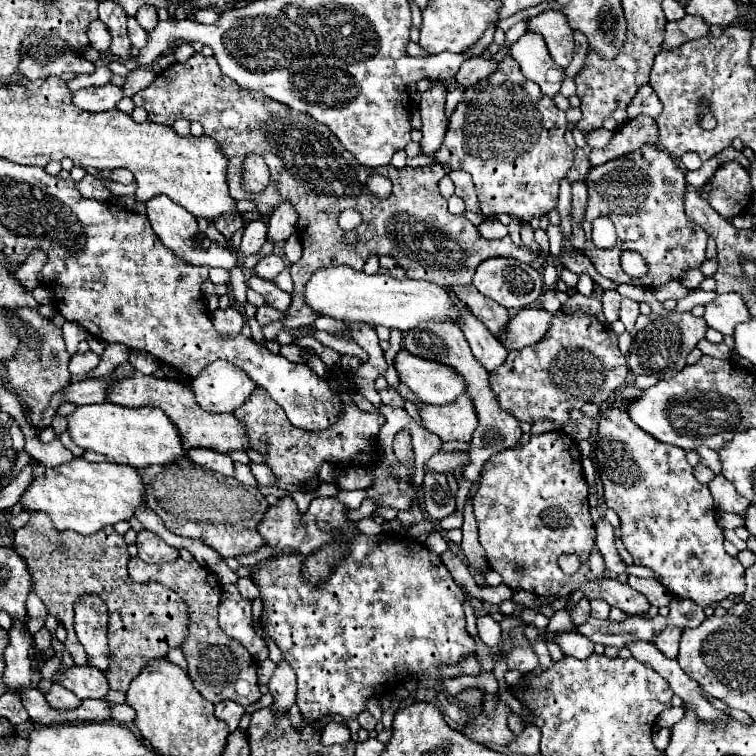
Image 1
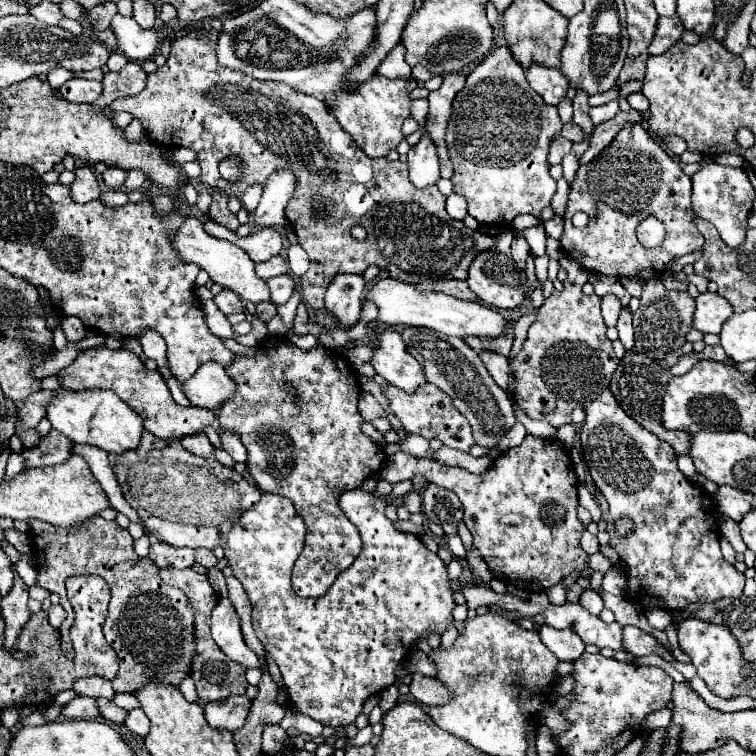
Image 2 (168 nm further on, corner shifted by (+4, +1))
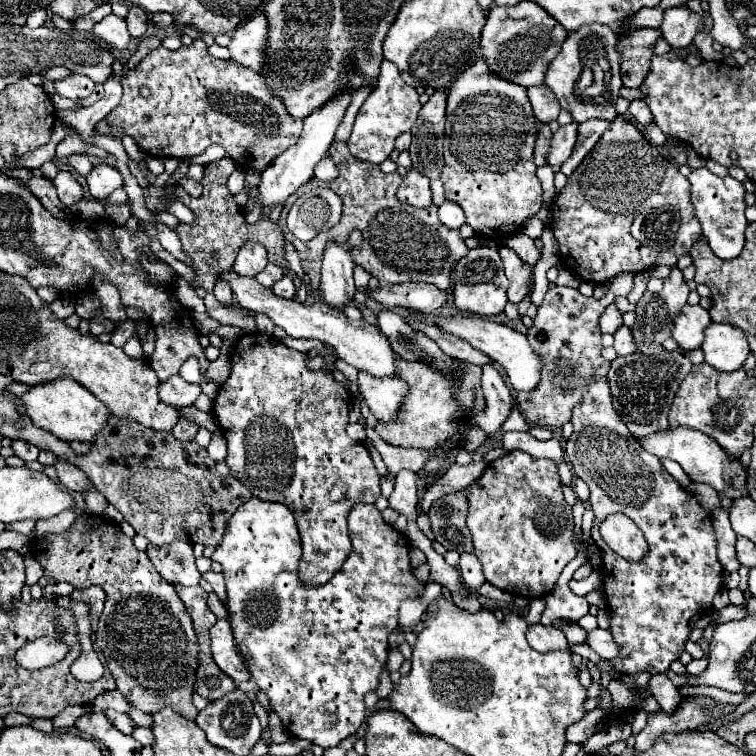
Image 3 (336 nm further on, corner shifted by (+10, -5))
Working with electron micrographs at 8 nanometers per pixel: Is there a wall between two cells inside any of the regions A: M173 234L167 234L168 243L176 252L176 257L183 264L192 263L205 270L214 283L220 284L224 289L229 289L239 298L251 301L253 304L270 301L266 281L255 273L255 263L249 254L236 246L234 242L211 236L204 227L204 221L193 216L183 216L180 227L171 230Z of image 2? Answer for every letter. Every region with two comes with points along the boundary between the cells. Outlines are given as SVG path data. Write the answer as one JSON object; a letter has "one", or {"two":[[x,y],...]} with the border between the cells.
{"A":"one"}

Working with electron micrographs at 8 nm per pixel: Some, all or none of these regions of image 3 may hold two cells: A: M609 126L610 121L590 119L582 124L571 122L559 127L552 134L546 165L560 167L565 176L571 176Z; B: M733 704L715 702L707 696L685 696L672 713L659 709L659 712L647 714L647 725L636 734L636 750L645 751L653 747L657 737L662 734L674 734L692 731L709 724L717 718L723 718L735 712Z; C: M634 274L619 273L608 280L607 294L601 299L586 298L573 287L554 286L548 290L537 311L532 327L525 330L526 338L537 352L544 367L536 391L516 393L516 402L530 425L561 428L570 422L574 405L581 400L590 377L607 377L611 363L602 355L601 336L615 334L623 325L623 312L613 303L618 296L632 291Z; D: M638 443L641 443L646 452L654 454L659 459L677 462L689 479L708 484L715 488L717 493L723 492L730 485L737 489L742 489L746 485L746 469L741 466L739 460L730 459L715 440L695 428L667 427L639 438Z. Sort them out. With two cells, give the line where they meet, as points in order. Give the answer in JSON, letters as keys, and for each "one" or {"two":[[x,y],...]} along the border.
{"A":{"two":[[578,125],[573,149],[559,166]]},"B":"one","C":{"two":[[613,304],[611,303],[600,316],[599,328],[601,333]]},"D":"one"}

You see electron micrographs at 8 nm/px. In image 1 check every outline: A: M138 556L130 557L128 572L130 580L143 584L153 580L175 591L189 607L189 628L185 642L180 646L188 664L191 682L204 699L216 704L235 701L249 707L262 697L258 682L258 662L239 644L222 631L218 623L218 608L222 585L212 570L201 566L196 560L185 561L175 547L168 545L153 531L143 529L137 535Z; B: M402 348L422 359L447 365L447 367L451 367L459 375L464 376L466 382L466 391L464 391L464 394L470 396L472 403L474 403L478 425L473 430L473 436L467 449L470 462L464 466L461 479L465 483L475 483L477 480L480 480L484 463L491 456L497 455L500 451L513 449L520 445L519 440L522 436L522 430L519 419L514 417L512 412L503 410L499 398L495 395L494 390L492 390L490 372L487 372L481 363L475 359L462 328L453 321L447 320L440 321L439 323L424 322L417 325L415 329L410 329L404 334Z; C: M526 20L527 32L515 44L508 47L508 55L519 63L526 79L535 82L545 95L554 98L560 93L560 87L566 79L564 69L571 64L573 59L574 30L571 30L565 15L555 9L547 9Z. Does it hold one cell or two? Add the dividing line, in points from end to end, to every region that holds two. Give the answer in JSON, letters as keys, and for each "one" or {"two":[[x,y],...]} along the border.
{"A":{"two":[[137,556],[149,563],[170,562],[180,558]]},"B":"one","C":{"two":[[527,32],[536,32],[543,39],[548,54],[563,69]]}}

